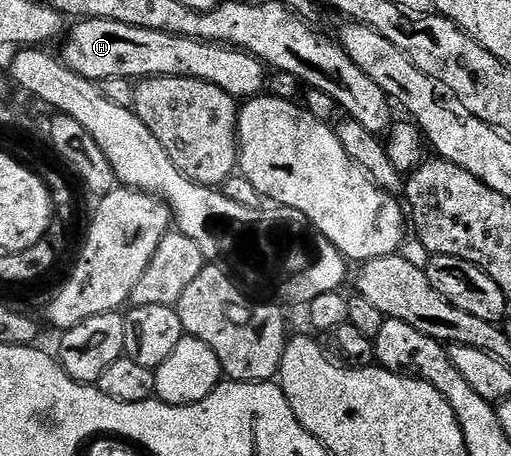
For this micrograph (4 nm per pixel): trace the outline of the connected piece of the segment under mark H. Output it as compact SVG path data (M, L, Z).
M80 19L76 24L79 25L72 30L71 37L69 32L62 41L61 59L67 67L86 80L130 81L132 78L149 76L188 76L213 82L213 86L221 86L221 90L236 98L254 98L269 84L267 65L240 48L231 48L227 44L210 44L184 36L170 36L168 32L145 30L137 26L125 26L125 22L116 20Z

